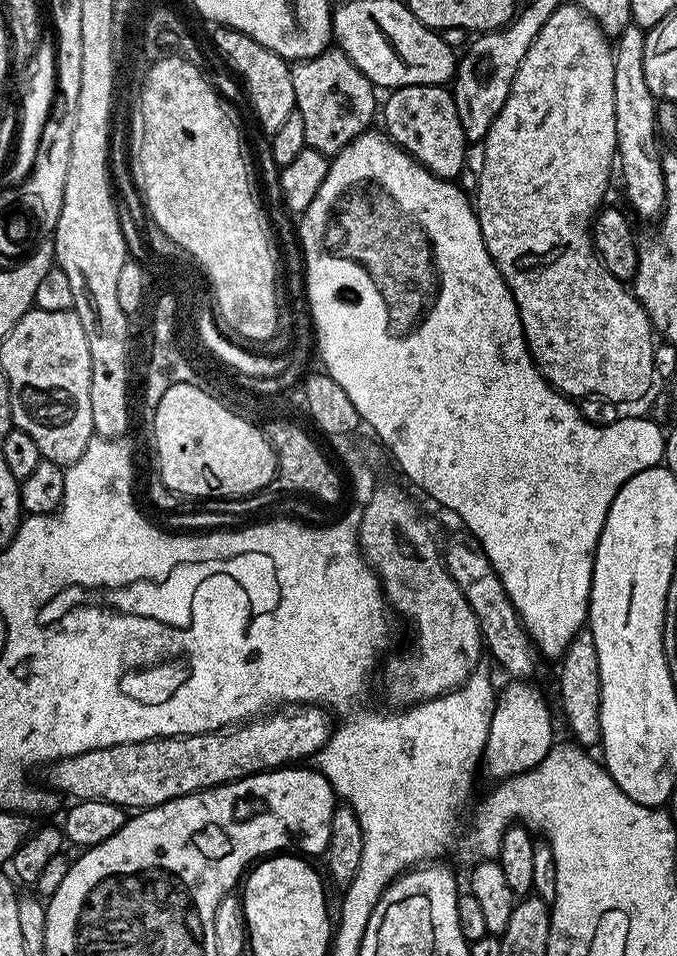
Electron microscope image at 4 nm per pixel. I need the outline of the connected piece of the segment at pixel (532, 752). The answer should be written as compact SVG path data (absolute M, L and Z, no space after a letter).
M512 678L507 682L509 684L501 687L496 697L494 714L490 718L490 734L484 747L482 772L492 782L508 780L536 768L554 746L552 712L548 709L547 698L527 679Z

